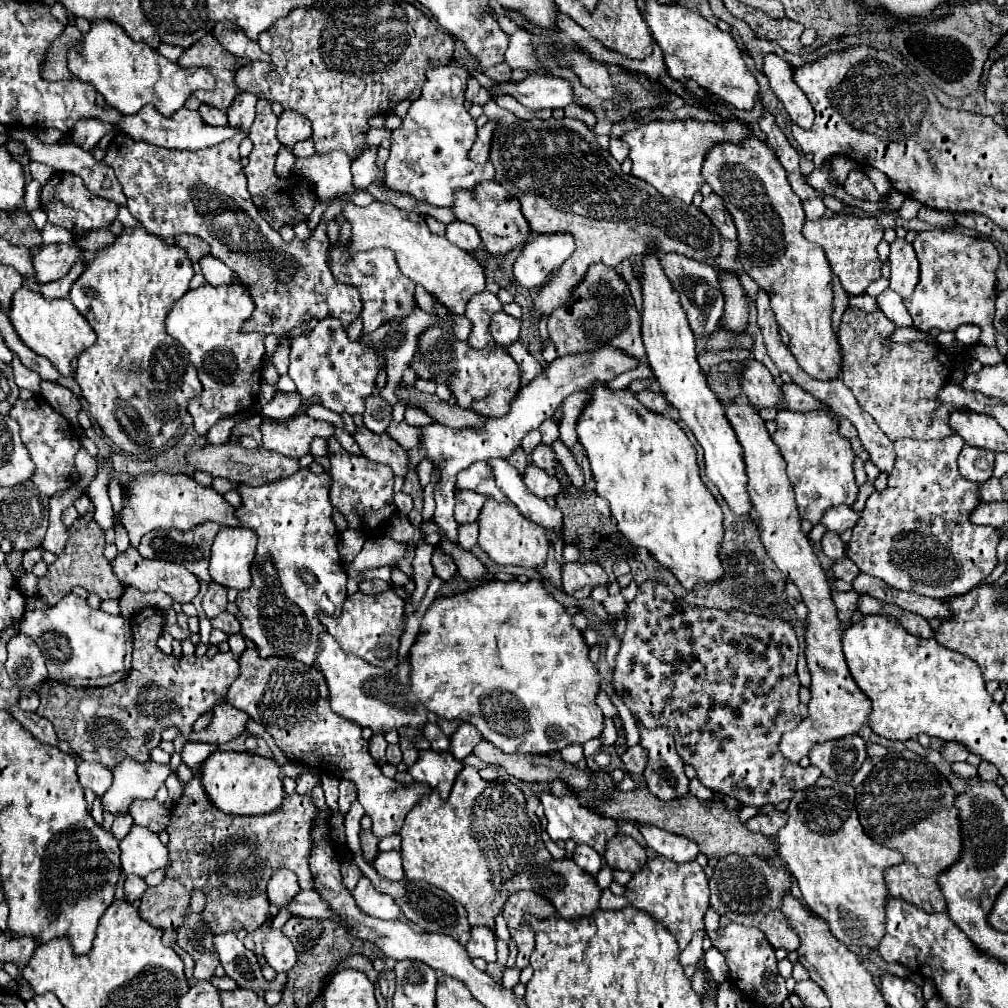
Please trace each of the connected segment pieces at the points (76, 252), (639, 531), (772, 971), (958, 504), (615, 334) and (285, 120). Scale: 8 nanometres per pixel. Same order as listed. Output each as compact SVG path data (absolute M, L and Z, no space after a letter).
M51 244L43 246L37 254L33 254L33 268L35 268L35 280L39 284L55 282L63 278L75 260L85 258L83 250L79 246L67 246L67 244Z
M595 384L589 388L589 396L591 398L577 420L577 434L591 462L595 492L601 498L607 498L619 532L631 544L645 546L651 556L669 568L687 590L691 590L697 580L717 580L723 574L717 558L717 548L723 540L723 512L699 478L695 448L685 432L675 420L647 410L629 388L611 390L605 384Z
M731 922L721 940L713 944L715 948L719 948L725 958L727 958L727 966L729 966L729 978L733 980L733 984L741 990L741 994L745 996L745 1000L749 1000L755 1006L779 1006L787 996L787 988L785 988L785 978L777 972L777 958L775 958L775 948L767 942L767 938L755 930L755 928L745 928L741 924Z
M957 434L931 442L909 438L895 442L897 458L889 474L889 486L867 498L861 518L853 528L851 542L847 544L847 558L851 558L861 572L881 578L891 588L917 592L937 600L965 594L993 572L997 566L997 546L1001 534L993 526L975 526L971 522L971 510L981 504L981 484L965 480L957 470L957 456L963 444L965 442Z
M591 264L583 282L571 290L569 302L555 308L547 318L549 338L557 348L557 356L589 352L599 346L615 346L633 358L645 358L641 340L641 318L631 298L625 278L605 264Z
M283 110L277 124L277 140L283 146L293 148L297 142L307 138L311 138L311 122L295 110Z

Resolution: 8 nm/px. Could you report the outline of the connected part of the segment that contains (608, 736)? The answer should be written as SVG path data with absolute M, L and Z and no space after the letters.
M605 717L604 729L601 735L601 748L606 746L613 746L617 739L617 730L611 718Z

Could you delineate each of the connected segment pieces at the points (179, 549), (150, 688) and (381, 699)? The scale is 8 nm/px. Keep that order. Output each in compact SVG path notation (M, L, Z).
M205 522L203 526L195 526L193 530L155 530L141 538L139 554L143 558L169 560L179 564L191 564L191 570L199 580L209 582L209 548L213 544L215 534L219 532L219 524Z
M153 606L141 608L131 620L131 632L133 632L133 662L131 672L127 678L119 680L113 686L105 688L73 688L59 684L55 680L45 680L43 688L39 690L39 710L35 710L39 716L53 722L55 732L61 740L67 740L69 746L85 760L85 762L101 762L109 770L115 768L123 758L131 756L137 758L137 762L149 760L149 750L155 748L161 742L161 732L167 726L175 726L181 730L181 734L193 732L193 722L197 720L195 714L205 714L213 710L215 704L225 700L225 694L239 676L239 664L231 652L227 654L215 654L213 658L207 656L167 656L159 650L157 638L163 630L163 616L161 610Z
M327 632L319 636L319 650L315 654L315 666L323 672L329 686L331 710L341 718L347 718L359 726L369 726L373 732L387 732L391 728L401 728L407 724L421 728L429 720L427 708L415 698L409 686L403 686L399 682L397 674L387 672L379 666L371 666L355 654L343 652L335 638Z

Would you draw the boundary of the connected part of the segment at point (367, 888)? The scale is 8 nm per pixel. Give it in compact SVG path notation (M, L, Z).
M365 876L357 882L357 886L355 886L355 890L351 894L353 894L357 906L363 912L367 912L367 914L371 914L375 918L394 920L401 914L401 910L395 904L395 900L391 896L387 896L387 894L379 894L373 888L371 880L365 878Z

